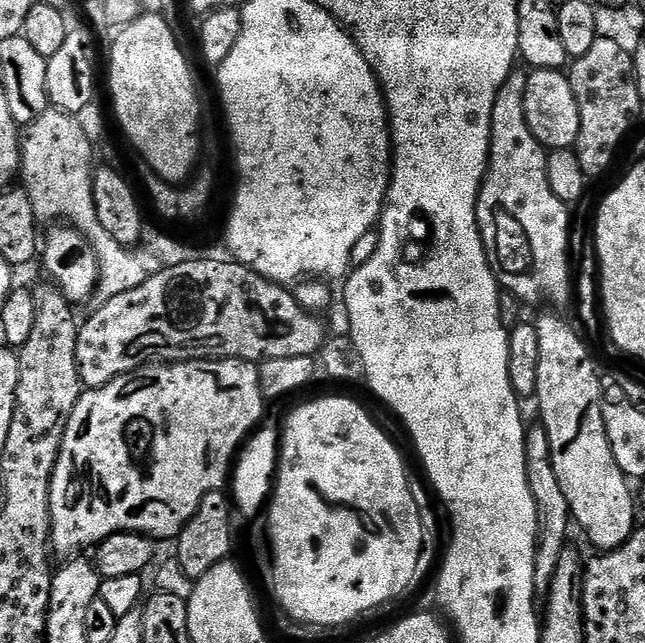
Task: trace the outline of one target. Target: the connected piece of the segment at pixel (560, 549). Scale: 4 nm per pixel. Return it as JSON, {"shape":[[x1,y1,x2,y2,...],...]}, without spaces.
{"shape":[[536,422,524,434,526,450,526,478,530,482,530,494,536,507,536,561,534,562,534,582,537,593,547,593,550,582,554,578,554,570,558,568,558,558,563,554,568,540,568,527,574,521,570,502,566,502,566,494,562,494,562,486,554,474,554,462,550,458,550,438,544,425]]}

